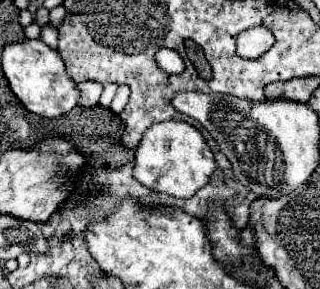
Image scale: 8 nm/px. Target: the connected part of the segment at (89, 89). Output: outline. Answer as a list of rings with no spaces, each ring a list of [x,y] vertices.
[[[85,81],[85,83],[79,83],[79,91],[81,91],[79,105],[83,105],[83,107],[95,107],[99,103],[101,93],[103,93],[103,85],[95,83],[95,81]]]

